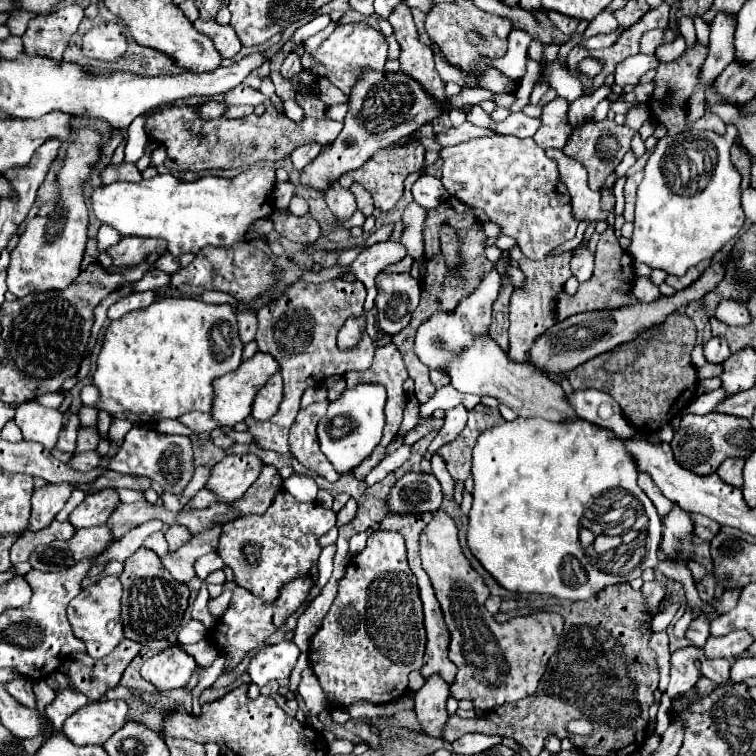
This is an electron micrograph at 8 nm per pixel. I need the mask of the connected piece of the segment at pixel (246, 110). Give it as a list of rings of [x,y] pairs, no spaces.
[[[234,105],[234,107],[228,107],[222,117],[228,117],[228,119],[240,119],[240,117],[248,117],[252,113],[252,105]]]

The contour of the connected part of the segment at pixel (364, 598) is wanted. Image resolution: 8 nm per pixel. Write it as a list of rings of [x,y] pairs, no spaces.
[[[374,531],[368,537],[366,549],[348,561],[348,569],[340,581],[332,609],[328,611],[320,629],[310,641],[308,661],[320,681],[328,707],[346,709],[356,701],[384,705],[402,697],[408,687],[408,675],[422,667],[422,655],[426,645],[426,631],[422,621],[422,601],[416,589],[416,579],[412,577],[406,561],[404,539],[400,537],[400,533]]]

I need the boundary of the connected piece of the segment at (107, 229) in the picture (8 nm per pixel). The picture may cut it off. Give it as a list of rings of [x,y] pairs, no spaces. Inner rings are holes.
[[[102,225],[100,227],[100,231],[98,231],[98,249],[100,251],[104,251],[104,249],[108,249],[110,245],[114,245],[114,243],[118,243],[118,239],[120,239],[120,233],[112,227],[112,225]]]

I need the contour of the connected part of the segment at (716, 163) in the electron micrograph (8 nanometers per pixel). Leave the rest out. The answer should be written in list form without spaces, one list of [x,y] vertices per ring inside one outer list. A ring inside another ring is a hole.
[[[730,124],[727,125],[726,135],[716,135],[712,131],[684,131],[676,137],[666,135],[658,141],[656,151],[644,167],[644,179],[638,185],[634,233],[628,247],[634,261],[652,269],[662,269],[668,275],[682,277],[692,265],[712,259],[712,255],[742,229],[744,211],[740,205],[740,175],[730,163],[730,147],[737,136],[736,128]]]

